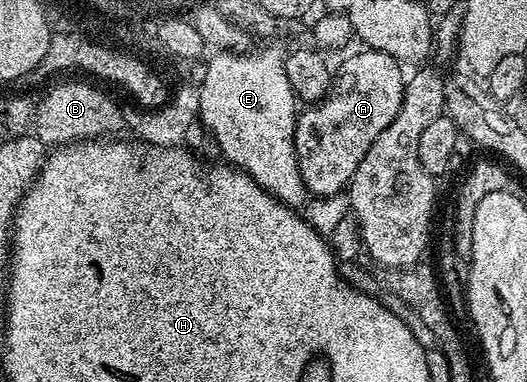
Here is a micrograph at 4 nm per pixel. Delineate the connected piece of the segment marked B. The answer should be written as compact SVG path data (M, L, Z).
M57 83L42 97L41 104L36 104L31 131L46 145L64 145L113 137L124 127L121 107L107 92L89 83Z

